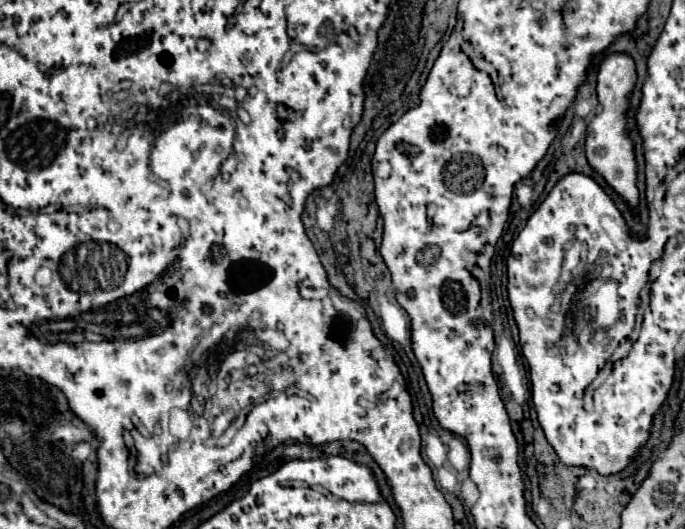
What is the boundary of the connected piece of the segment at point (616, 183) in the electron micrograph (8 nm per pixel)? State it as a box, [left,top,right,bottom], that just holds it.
[585,53,637,205]

